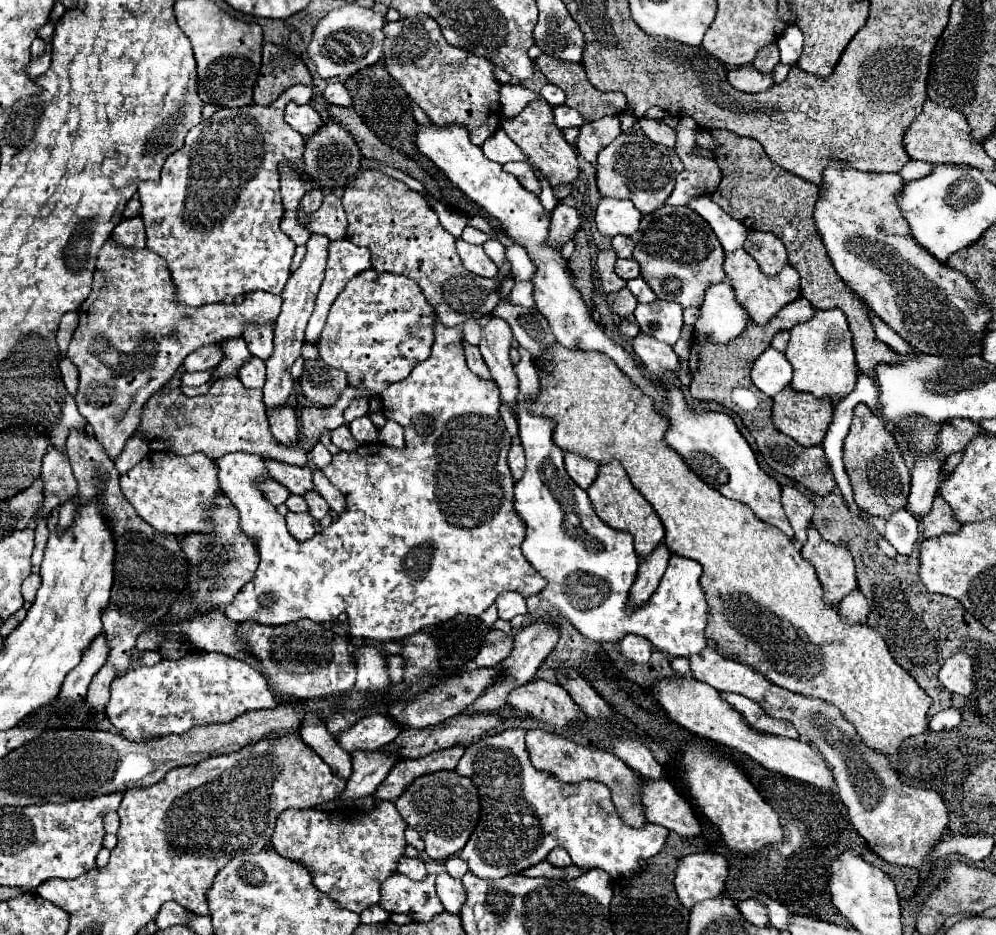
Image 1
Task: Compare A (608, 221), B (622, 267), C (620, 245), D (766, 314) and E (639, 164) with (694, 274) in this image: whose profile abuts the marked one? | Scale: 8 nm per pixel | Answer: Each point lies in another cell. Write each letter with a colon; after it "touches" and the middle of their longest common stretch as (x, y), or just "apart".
A: touches (638, 226)
B: touches (638, 264)
C: touches (634, 245)
D: touches (724, 269)
E: touches (654, 210)

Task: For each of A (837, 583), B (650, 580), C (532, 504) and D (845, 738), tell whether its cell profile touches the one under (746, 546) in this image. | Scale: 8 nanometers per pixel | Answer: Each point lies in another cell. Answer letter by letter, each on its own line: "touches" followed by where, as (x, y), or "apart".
A: touches (818, 580)
B: touches (666, 548)
C: touches (543, 415)
D: touches (803, 694)

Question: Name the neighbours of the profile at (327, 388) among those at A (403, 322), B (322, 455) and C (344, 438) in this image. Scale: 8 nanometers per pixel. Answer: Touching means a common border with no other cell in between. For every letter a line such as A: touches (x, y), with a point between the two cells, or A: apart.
A: touches (335, 369)
B: apart
C: apart

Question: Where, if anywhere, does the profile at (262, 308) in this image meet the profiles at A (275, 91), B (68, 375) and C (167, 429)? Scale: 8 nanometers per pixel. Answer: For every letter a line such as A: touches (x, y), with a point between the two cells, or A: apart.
A: apart
B: touches (77, 372)
C: touches (144, 406)

